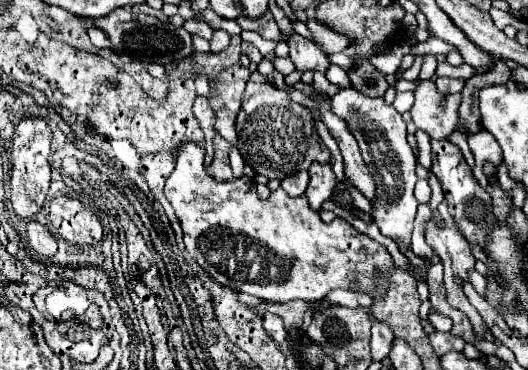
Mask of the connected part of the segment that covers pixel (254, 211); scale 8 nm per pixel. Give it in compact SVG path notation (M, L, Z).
M186 142L178 154L176 154L176 168L174 172L168 176L166 180L166 198L172 202L174 210L176 210L176 216L182 224L182 230L184 230L184 244L186 244L186 250L192 254L192 258L208 272L212 274L212 278L216 282L220 282L222 286L230 286L234 288L236 292L246 292L246 294L252 294L252 296L258 296L262 298L264 302L290 302L290 300L308 300L308 302L316 302L316 300L322 300L326 298L326 294L334 288L344 288L344 290L354 290L354 292L364 292L364 294L370 294L372 298L384 298L386 294L386 288L388 288L388 280L380 278L380 272L388 272L388 270L394 270L394 260L392 256L386 252L386 248L378 242L374 242L372 238L364 236L362 232L358 232L354 226L350 226L344 218L336 218L334 222L326 224L320 220L318 212L314 212L306 200L306 196L298 196L298 198L292 198L292 196L286 196L286 192L282 188L274 190L266 200L260 200L258 194L256 194L256 184L252 178L236 178L236 180L230 180L230 182L216 182L212 176L206 174L204 166L200 160L196 158L186 158L186 152L202 152L204 146L200 144L194 144L194 142Z

